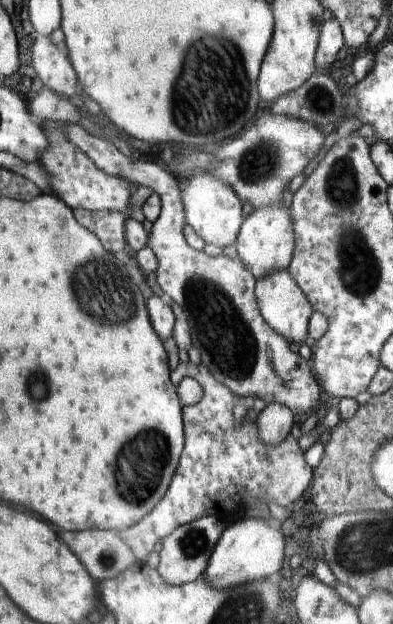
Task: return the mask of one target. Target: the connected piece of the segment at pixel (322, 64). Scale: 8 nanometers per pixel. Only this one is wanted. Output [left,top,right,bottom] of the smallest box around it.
[315,18,346,72]

